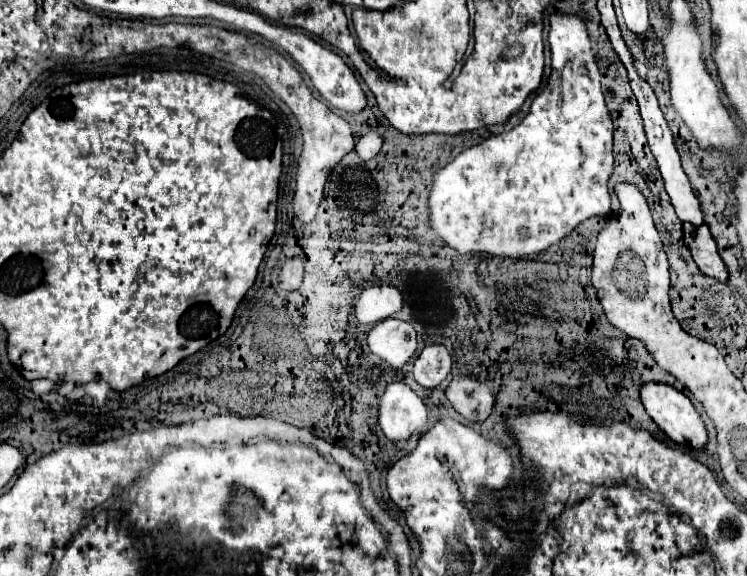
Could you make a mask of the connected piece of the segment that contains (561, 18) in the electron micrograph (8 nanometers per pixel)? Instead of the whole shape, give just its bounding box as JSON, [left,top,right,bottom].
[430,14,612,256]

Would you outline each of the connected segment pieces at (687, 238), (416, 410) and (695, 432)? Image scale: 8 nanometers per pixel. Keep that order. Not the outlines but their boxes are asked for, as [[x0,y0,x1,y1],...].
[[684,224,728,282],[378,382,428,442],[642,384,708,450]]

